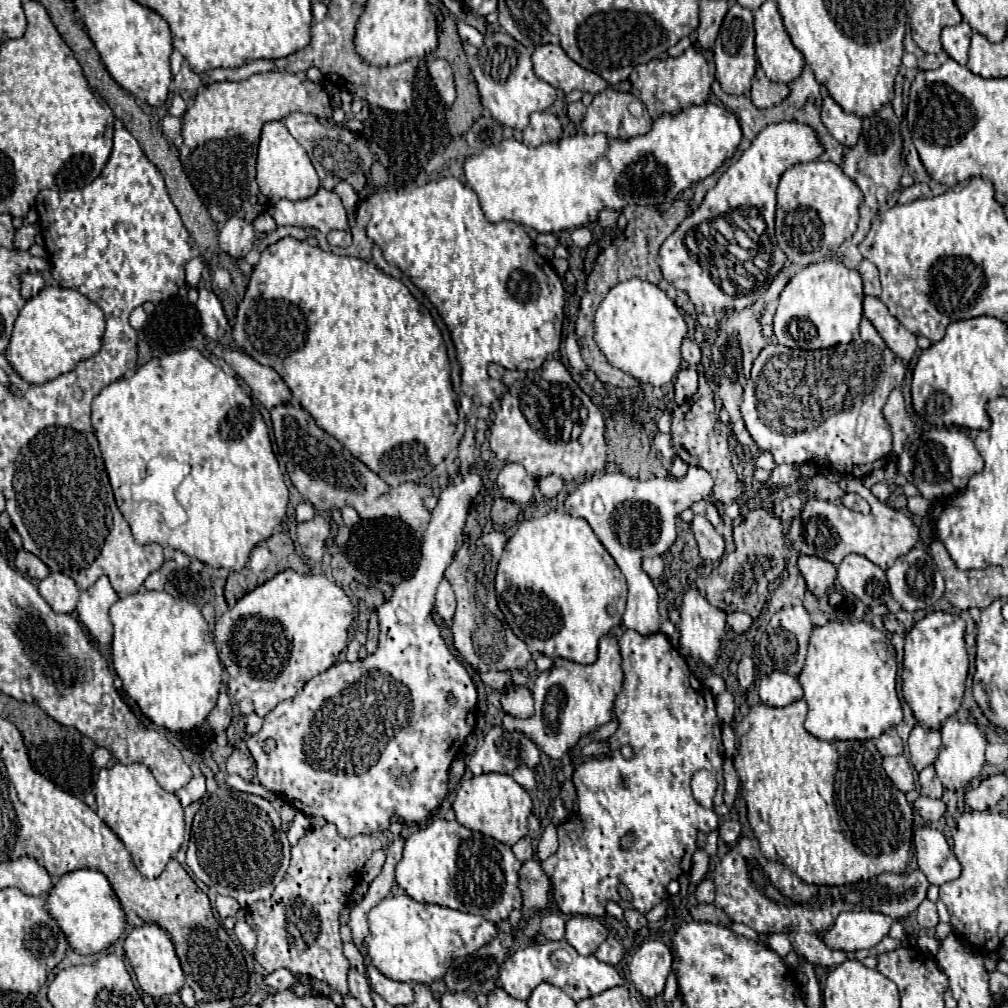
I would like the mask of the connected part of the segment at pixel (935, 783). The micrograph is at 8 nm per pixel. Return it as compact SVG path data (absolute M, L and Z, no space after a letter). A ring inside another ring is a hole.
M928 766L928 768L924 768L924 770L920 772L918 782L920 782L920 794L922 794L922 796L942 798L944 788L942 788L942 784L940 784L940 780L938 780L938 776L936 776L936 770L934 770L932 766Z

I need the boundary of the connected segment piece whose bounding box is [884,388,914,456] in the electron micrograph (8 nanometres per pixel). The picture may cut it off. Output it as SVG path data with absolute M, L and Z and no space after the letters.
M900 388L892 390L888 402L884 404L884 418L892 430L892 456L896 456L904 448L906 438L914 432L914 424L906 412L904 396Z

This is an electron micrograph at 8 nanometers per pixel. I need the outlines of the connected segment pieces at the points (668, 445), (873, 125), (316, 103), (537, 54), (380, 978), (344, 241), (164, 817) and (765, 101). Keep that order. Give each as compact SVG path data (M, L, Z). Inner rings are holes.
M656 432L654 446L656 446L656 450L662 454L664 460L672 460L672 458L676 456L676 454L674 454L674 448L672 448L672 442L670 442L670 434L660 434L660 432Z
M892 104L882 106L880 110L876 110L876 114L862 118L862 130L860 130L860 138L856 142L856 146L848 148L844 162L842 162L842 170L844 174L856 182L856 186L862 190L864 200L860 204L860 222L858 222L858 230L852 236L854 244L860 244L864 240L864 236L870 230L870 222L876 216L878 208L882 204L886 204L888 196L894 194L900 188L900 178L904 174L904 162L902 162L902 136L900 136L900 120L896 118Z
M262 72L254 74L240 82L214 82L202 86L194 98L194 104L182 116L182 146L180 160L184 172L188 174L192 186L196 188L202 204L208 208L212 218L218 224L224 224L228 218L238 216L246 222L254 222L256 216L266 212L268 198L260 192L256 184L256 150L262 126L270 120L282 120L292 112L314 114L318 118L332 118L330 98L320 84L314 84L306 78L304 72L288 74L288 72Z
M542 44L534 48L532 62L534 62L534 74L540 80L552 84L554 88L564 90L564 94L572 90L580 90L580 92L590 92L594 96L608 88L606 80L578 66L556 44Z
M366 966L366 974L370 980L370 986L376 994L380 994L388 1004L400 1006L400 1004L410 1004L414 1000L412 984L408 982L394 982L386 978L382 972L378 972L374 966Z
M332 230L330 234L326 234L326 240L330 246L340 246L340 248L346 248L352 244L352 236L342 230Z
M118 762L112 768L102 768L94 784L94 796L98 804L96 814L122 840L140 874L146 878L160 876L184 842L184 810L180 800L162 790L150 768L138 762L128 766Z
M756 68L756 76L752 78L752 104L756 108L772 108L778 106L788 96L788 84L770 82L762 68Z

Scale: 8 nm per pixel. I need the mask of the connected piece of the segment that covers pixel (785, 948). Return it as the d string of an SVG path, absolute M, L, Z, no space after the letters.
M780 932L780 934L770 934L768 936L768 946L780 954L780 956L786 956L790 950L792 950L792 944L790 944L790 936Z

